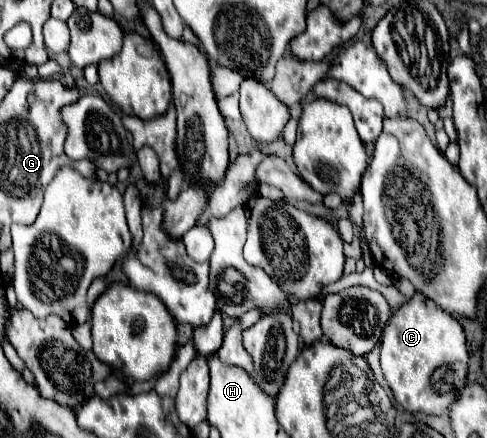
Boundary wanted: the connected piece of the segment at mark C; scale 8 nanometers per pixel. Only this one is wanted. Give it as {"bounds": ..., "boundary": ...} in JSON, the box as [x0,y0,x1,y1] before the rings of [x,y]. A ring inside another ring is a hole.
{"bounds":[380,293,468,415],"boundary":[[[418,293],[390,317],[380,347],[384,379],[394,399],[410,413],[442,415],[466,385],[468,347],[462,325],[434,301],[418,297]]]}

